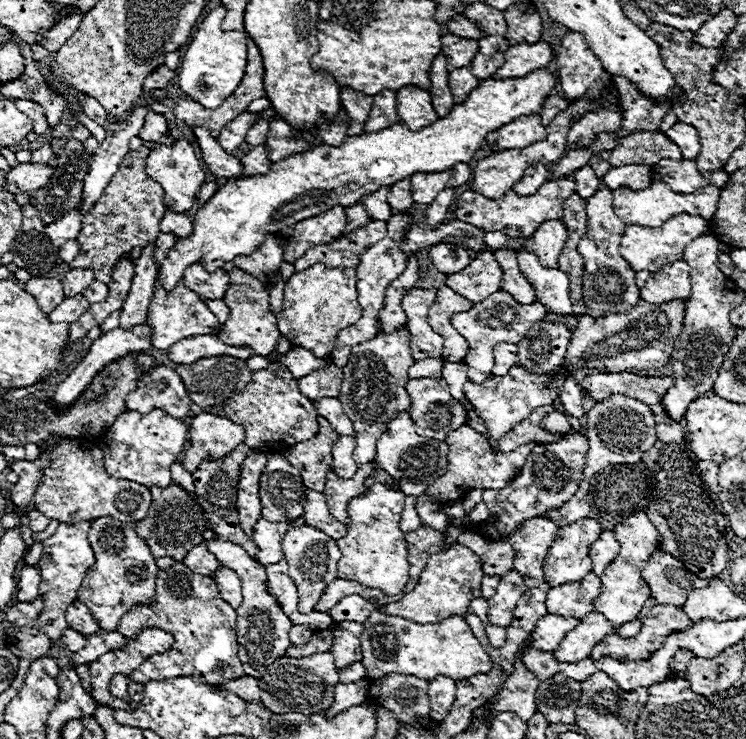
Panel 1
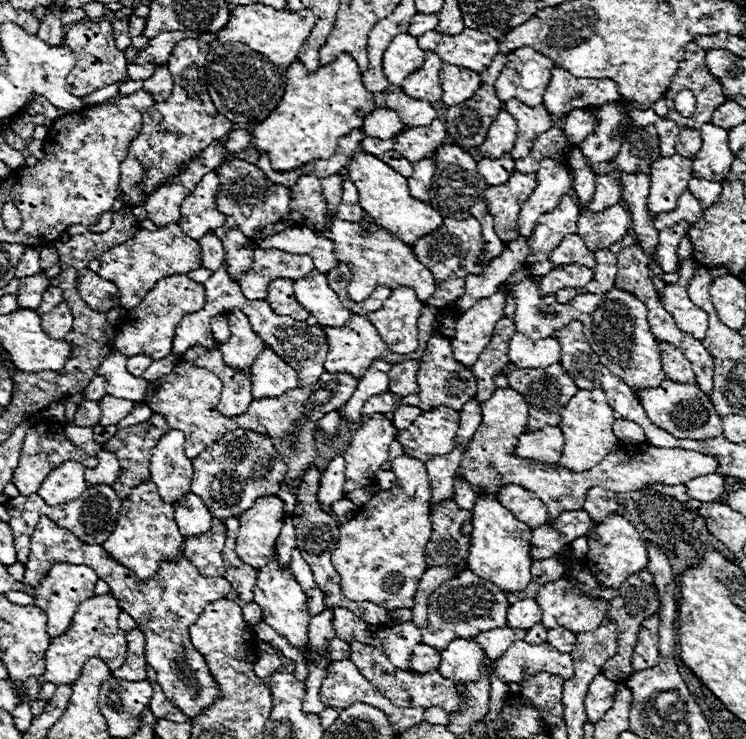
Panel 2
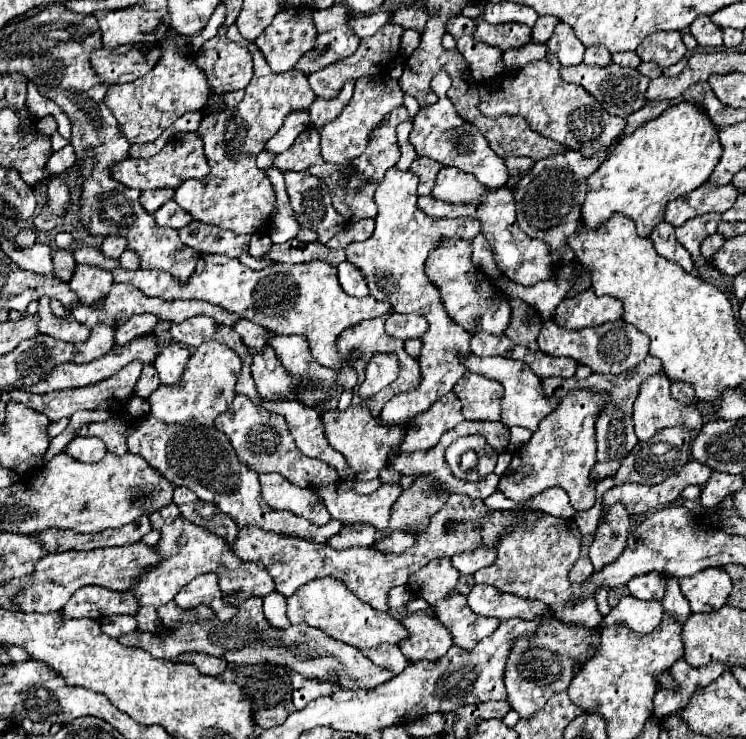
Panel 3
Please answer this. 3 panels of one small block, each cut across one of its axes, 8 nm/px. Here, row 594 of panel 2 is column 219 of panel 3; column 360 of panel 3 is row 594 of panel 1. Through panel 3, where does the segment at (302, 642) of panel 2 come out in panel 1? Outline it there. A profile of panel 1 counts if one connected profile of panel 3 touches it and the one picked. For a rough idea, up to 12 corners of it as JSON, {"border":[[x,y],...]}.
{"border":[[306,522],[282,540],[298,612],[308,614],[336,580],[336,540]]}

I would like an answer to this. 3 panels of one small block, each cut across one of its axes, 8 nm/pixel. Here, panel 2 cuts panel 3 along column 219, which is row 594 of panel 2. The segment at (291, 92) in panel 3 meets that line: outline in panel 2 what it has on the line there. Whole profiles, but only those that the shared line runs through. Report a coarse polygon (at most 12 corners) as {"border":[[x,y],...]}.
{"border":[[40,516],[24,584],[88,564],[144,632],[162,692],[190,720],[220,696],[188,628],[232,590],[180,558],[142,582]]}

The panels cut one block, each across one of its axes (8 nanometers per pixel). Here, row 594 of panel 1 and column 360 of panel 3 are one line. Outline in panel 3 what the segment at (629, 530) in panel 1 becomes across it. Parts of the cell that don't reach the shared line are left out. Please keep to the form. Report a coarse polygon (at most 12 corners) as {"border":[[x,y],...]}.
{"border":[[334,578],[286,598],[288,620],[358,650],[408,636]]}

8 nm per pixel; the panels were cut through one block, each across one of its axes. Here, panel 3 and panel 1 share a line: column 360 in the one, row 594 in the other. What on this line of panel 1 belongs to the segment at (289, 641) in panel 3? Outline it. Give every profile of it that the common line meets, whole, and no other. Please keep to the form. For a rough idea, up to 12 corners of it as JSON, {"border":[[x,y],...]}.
{"border":[[656,550],[642,578],[658,604],[678,606],[710,584]]}

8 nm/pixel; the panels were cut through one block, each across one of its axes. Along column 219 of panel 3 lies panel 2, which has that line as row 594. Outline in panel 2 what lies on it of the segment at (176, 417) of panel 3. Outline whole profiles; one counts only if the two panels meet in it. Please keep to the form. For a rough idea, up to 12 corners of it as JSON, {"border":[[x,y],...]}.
{"border":[[426,466],[340,526],[342,594],[414,606],[432,534]]}

